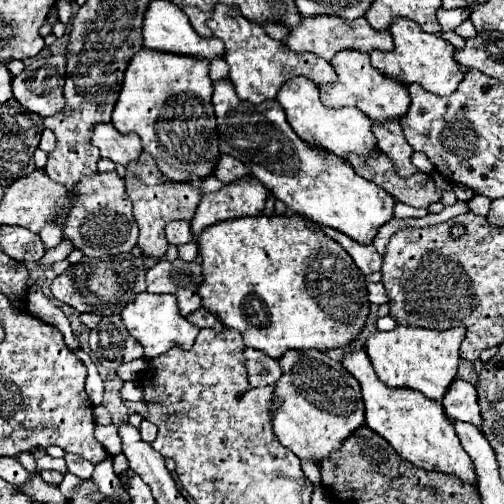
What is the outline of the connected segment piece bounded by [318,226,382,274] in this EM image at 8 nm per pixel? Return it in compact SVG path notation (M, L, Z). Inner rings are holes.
M318 226L318 228L320 228L328 238L336 240L336 242L352 256L352 260L354 260L356 266L362 270L362 274L372 274L372 272L380 270L380 266L382 266L382 256L376 252L374 246L358 244L358 242L354 242L352 238L344 236L342 232L336 232L334 228L322 228L322 226Z

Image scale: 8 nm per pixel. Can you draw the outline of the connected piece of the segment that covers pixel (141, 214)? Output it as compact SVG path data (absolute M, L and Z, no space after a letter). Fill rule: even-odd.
M146 152L132 162L126 168L126 192L134 204L134 220L138 222L140 228L140 238L138 238L138 246L142 248L142 254L148 258L156 258L162 260L168 252L168 242L164 236L164 226L172 220L192 220L198 202L200 202L200 194L188 186L188 184L172 184L168 182L152 156L148 156Z

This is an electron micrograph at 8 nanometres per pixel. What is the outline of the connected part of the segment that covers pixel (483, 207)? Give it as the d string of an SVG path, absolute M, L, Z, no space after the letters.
M476 194L470 202L470 210L474 212L474 214L482 214L482 216L486 216L488 214L488 208L490 208L490 200L488 198L484 198L484 196L480 196L480 194Z

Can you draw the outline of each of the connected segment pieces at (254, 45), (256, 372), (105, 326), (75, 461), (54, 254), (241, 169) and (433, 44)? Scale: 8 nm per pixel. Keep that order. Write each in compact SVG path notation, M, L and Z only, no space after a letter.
M218 4L214 8L212 18L206 24L212 30L212 34L226 44L224 60L230 66L230 82L234 84L240 100L246 100L250 104L262 104L264 100L274 100L276 92L282 88L282 84L296 76L306 76L306 78L314 80L316 86L336 82L336 72L330 62L326 62L314 54L308 56L308 54L292 52L284 42L272 40L264 32L262 26L240 16L240 12L234 6Z
M246 348L246 368L248 368L248 378L252 386L266 386L266 384L276 384L276 380L282 376L280 364L276 360L270 360L266 354Z
M120 316L102 318L90 332L90 348L94 358L110 370L124 362L144 358L144 346L128 334Z
M64 454L64 460L68 464L68 472L76 474L78 478L90 478L92 472L94 472L94 464L84 460L82 456L76 456L76 454Z
M62 238L62 242L54 248L50 248L46 252L46 256L40 260L40 264L54 264L54 262L60 262L60 260L66 260L68 254L72 252L72 242L68 242L68 238Z
M224 154L224 156L220 156L220 160L218 160L218 164L216 164L214 176L216 176L218 180L222 180L224 184L232 184L232 182L236 182L236 180L240 180L240 178L250 176L250 170L248 170L240 160Z
M398 18L390 26L390 34L394 36L396 46L392 52L370 52L372 66L376 70L402 84L420 84L426 92L438 96L448 96L456 92L464 74L460 72L460 66L454 60L454 46L450 42L446 42L440 34L426 34L416 22L408 18Z

